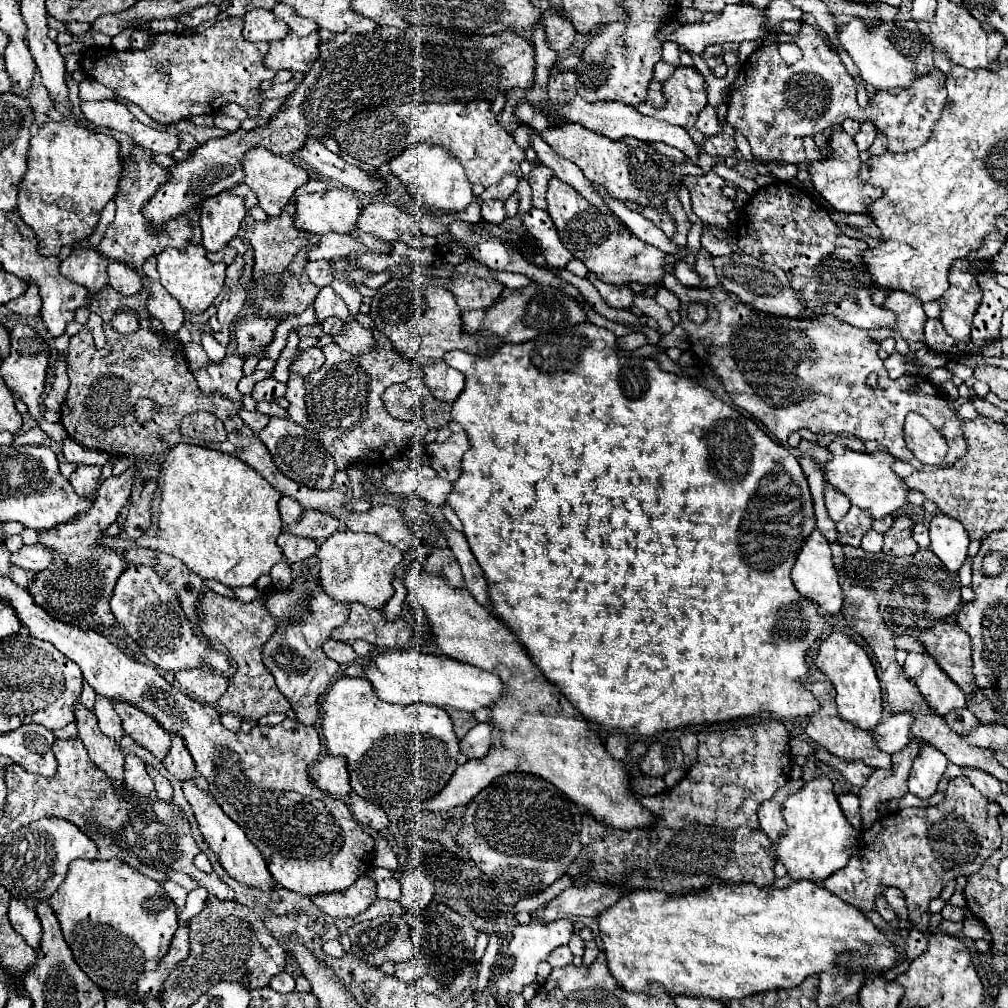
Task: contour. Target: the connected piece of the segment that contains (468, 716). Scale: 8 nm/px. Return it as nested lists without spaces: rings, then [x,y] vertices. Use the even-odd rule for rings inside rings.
[[[447,708],[447,714],[451,716],[451,720],[455,724],[455,734],[457,734],[459,740],[477,724],[477,720],[471,712],[461,712],[461,710],[455,710],[455,708]]]

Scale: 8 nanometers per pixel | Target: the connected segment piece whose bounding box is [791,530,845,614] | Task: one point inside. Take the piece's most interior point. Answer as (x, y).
(814, 575)

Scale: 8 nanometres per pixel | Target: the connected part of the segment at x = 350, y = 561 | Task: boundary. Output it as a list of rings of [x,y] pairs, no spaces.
[[[341,530],[335,532],[331,538],[327,538],[317,552],[321,566],[319,566],[319,582],[323,586],[323,590],[337,602],[361,602],[369,608],[381,608],[391,596],[393,596],[393,578],[395,578],[395,570],[403,560],[401,550],[397,550],[393,544],[383,542],[381,538],[377,538],[375,534],[361,534],[361,532],[351,532],[351,530]]]

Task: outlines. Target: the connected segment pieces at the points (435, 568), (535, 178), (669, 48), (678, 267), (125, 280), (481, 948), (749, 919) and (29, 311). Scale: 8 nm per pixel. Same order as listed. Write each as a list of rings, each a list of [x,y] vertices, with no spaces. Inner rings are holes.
[[[437,546],[435,550],[431,550],[431,554],[421,562],[423,564],[423,570],[431,572],[431,574],[441,574],[441,568],[445,564],[451,564],[455,562],[451,550],[447,546]]]
[[[537,164],[537,166],[531,170],[529,184],[531,184],[531,190],[533,190],[533,208],[547,210],[545,194],[547,194],[547,184],[549,184],[551,176],[553,176],[553,170],[545,168],[543,164]]]
[[[665,42],[663,44],[663,60],[679,66],[679,48],[675,46],[675,42]]]
[[[677,260],[677,262],[675,262],[675,278],[677,278],[683,286],[691,286],[691,288],[703,286],[703,278],[701,278],[685,260]]]
[[[109,260],[107,274],[109,274],[109,286],[123,296],[133,296],[143,288],[139,274],[135,274],[135,270],[123,262]]]
[[[481,933],[478,935],[475,947],[473,949],[474,960],[476,963],[479,963],[480,960],[482,959],[486,951],[486,948],[488,946],[488,941],[489,941],[489,938],[486,934]]]
[[[799,880],[787,888],[759,888],[751,882],[737,886],[717,884],[689,894],[633,890],[599,916],[599,934],[609,972],[625,992],[641,994],[649,990],[649,984],[659,982],[671,994],[707,996],[721,1002],[765,990],[793,988],[807,976],[837,972],[841,952],[853,952],[853,968],[869,972],[885,972],[899,960],[897,948],[861,910],[811,880]]]
[[[29,284],[27,292],[15,300],[11,300],[7,304],[7,308],[15,314],[21,314],[21,316],[37,316],[39,310],[41,310],[41,296],[37,292],[37,286],[35,284]]]

